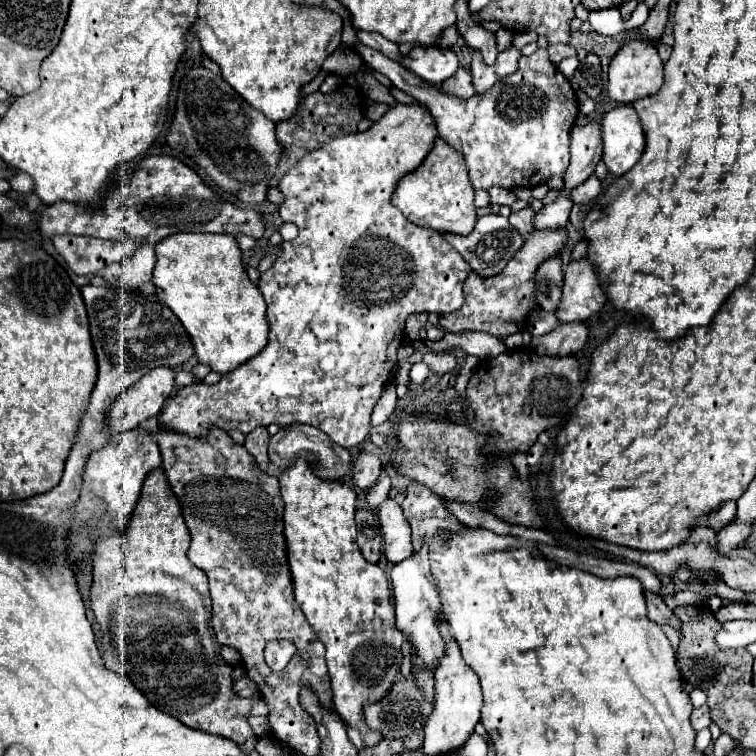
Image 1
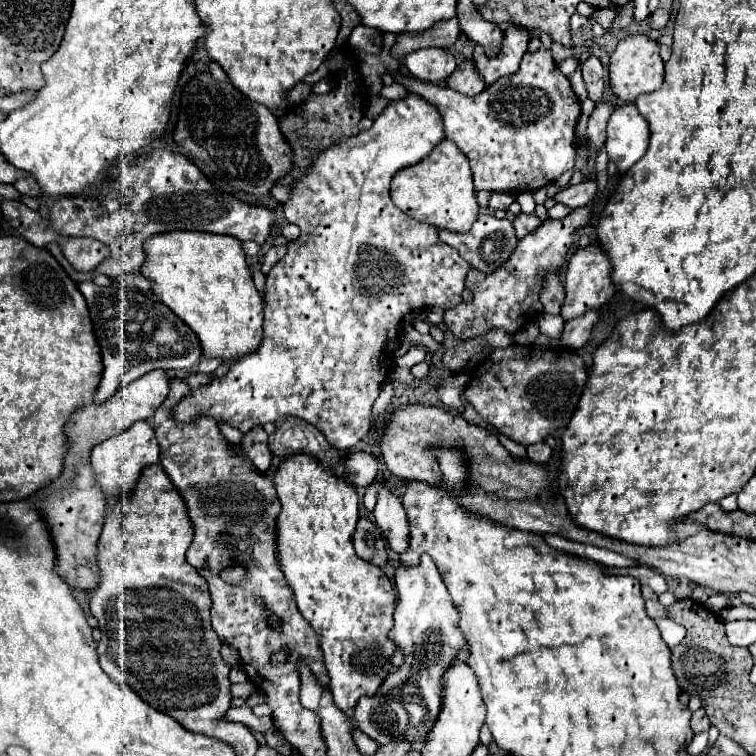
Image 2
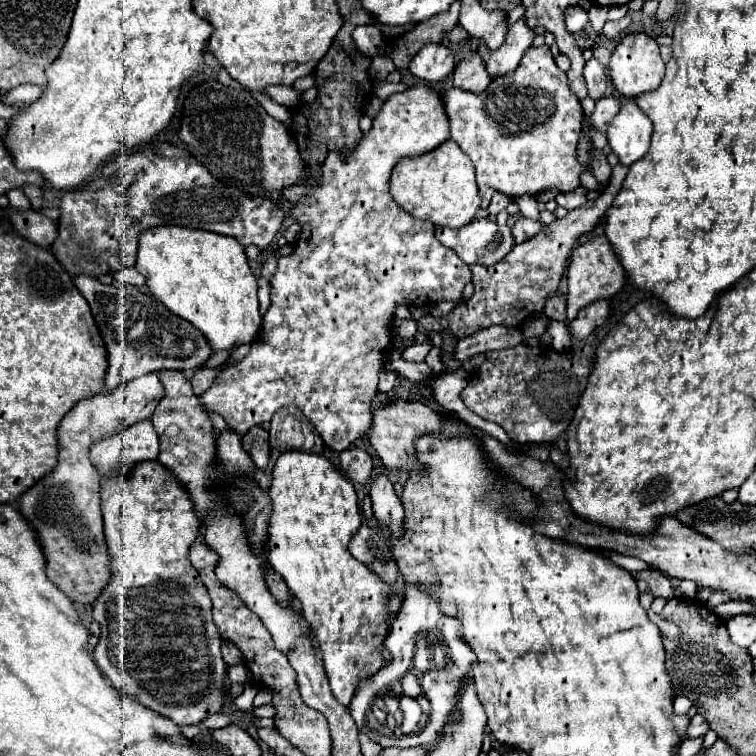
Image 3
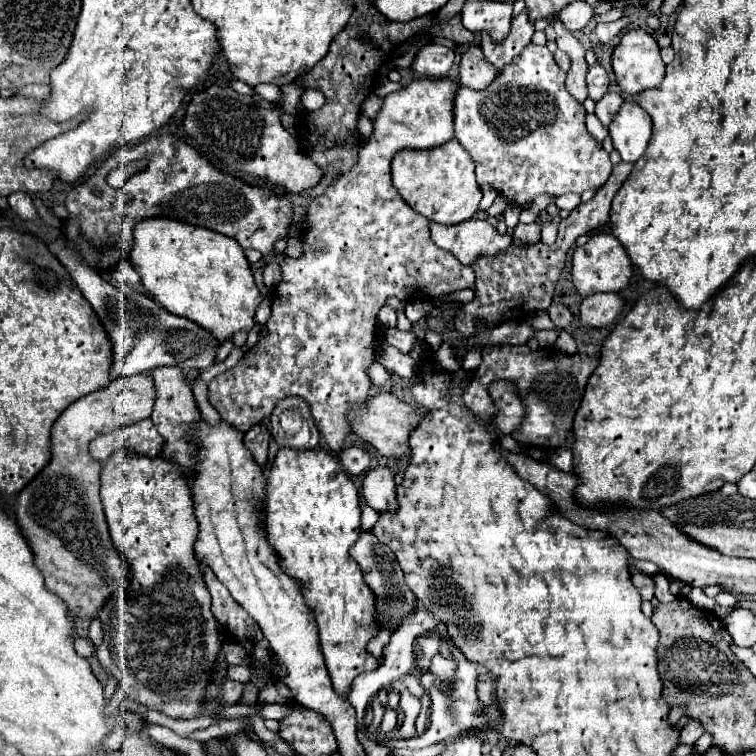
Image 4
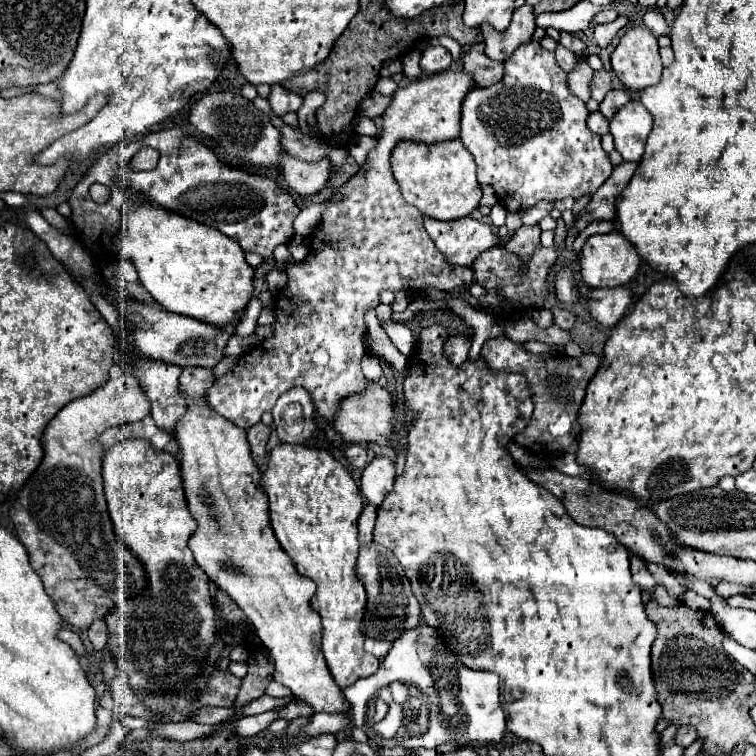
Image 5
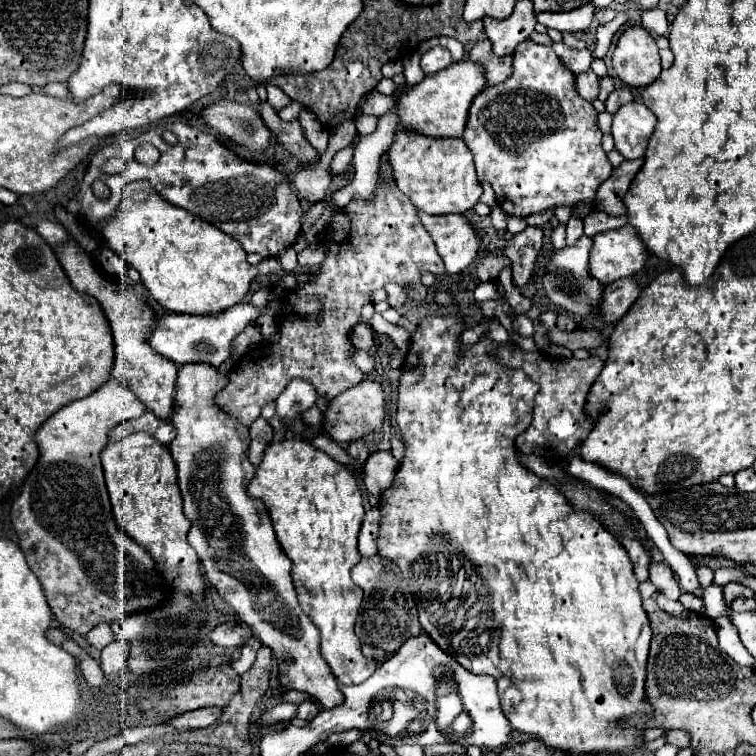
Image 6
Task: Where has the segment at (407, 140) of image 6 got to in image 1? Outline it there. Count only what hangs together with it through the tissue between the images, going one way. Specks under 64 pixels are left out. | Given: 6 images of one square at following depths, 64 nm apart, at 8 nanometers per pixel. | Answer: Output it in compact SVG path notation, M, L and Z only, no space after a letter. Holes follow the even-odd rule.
M442 138L434 142L432 152L424 158L424 162L414 170L404 174L404 180L398 180L396 190L392 194L392 204L414 224L428 226L438 232L452 234L470 234L476 222L474 208L474 188L468 176L468 168L464 158L446 144Z

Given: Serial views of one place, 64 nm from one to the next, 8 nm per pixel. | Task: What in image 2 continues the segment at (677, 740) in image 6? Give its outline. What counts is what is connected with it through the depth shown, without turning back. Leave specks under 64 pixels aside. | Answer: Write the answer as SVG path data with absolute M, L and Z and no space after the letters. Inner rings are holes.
M702 708L696 710L696 712L692 714L692 730L694 730L694 734L708 732L708 728L710 728L710 720L708 720L706 712L704 712Z

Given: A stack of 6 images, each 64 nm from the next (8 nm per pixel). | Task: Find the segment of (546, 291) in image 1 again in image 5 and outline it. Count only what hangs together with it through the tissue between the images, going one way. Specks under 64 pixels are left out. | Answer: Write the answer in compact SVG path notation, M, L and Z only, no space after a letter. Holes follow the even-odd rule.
M552 310L554 312L554 324L562 330L570 330L576 322L576 316L570 314L568 310Z

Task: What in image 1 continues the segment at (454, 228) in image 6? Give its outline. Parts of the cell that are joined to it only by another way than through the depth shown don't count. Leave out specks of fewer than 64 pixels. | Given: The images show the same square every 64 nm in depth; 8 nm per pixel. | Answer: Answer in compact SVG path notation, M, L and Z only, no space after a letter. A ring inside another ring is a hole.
M486 214L480 216L476 220L474 230L468 236L458 236L458 234L444 234L446 242L450 242L460 254L462 258L472 266L472 270L480 276L496 276L504 270L504 266L508 264L508 260L520 250L520 246L524 244L524 238L510 226L508 218L504 218L502 214Z

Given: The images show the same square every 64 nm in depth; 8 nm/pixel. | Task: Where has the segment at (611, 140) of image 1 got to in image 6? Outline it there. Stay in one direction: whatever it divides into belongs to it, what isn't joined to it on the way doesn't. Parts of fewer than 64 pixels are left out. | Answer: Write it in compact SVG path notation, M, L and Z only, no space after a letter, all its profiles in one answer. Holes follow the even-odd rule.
M642 102L622 104L614 114L612 136L616 150L626 158L642 158L648 146L648 140L656 128L656 116Z

